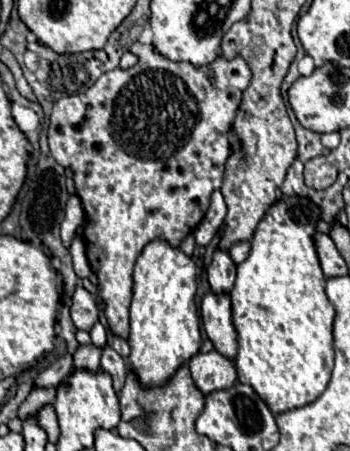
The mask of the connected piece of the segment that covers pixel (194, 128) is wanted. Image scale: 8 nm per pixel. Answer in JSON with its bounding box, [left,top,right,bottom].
[49,40,251,338]

